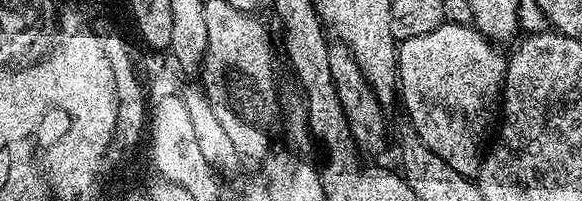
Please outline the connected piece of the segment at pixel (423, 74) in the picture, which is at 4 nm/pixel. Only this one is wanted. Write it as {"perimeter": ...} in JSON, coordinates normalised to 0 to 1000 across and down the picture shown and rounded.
{"perimeter":[[[773,109],[747,139],[747,159],[734,159],[734,179],[706,179],[706,199],[687,214],[682,234],[686,488],[691,512],[696,502],[696,547],[710,602],[704,607],[708,642],[716,652],[727,716],[734,716],[734,736],[741,736],[741,756],[754,776],[754,796],[775,816],[775,836],[782,836],[782,856],[799,886],[818,891],[826,861],[833,662],[845,607],[849,622],[864,488],[871,289],[854,249],[859,244],[813,129],[790,129]]]}

